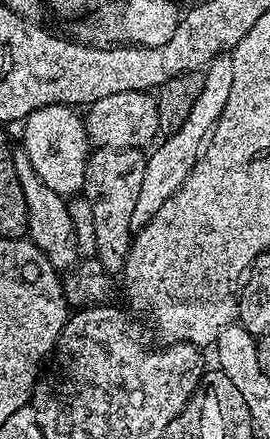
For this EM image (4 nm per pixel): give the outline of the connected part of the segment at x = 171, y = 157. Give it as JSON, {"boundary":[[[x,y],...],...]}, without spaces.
{"boundary":[[[232,56],[216,57],[204,70],[204,86],[199,99],[187,114],[187,119],[175,134],[166,136],[156,148],[145,158],[143,183],[139,187],[139,200],[135,203],[135,211],[131,214],[131,227],[134,231],[142,229],[153,218],[155,211],[183,187],[187,175],[201,160],[201,154],[208,142],[209,134],[217,126],[219,115],[223,115],[223,107],[227,107],[227,98],[231,95],[231,71],[233,70]]]}

